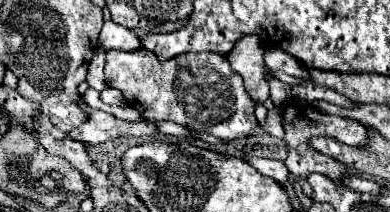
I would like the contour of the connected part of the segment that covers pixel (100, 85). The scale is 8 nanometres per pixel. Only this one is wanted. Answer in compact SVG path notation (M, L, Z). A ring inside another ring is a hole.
M101 47L94 50L94 55L89 64L86 76L89 86L98 92L103 91L107 87L104 75L105 53L105 50Z

